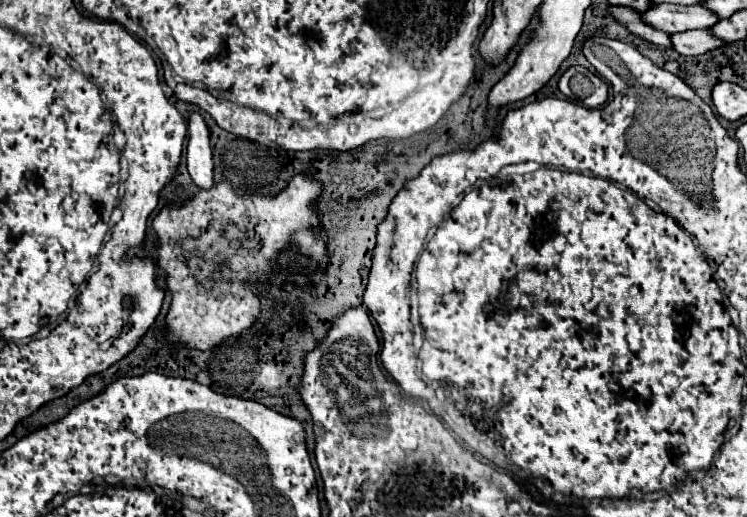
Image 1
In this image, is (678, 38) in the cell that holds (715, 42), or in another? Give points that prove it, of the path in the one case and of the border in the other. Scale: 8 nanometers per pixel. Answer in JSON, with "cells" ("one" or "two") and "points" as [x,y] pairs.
{"cells":"one","points":[[696,40]]}

